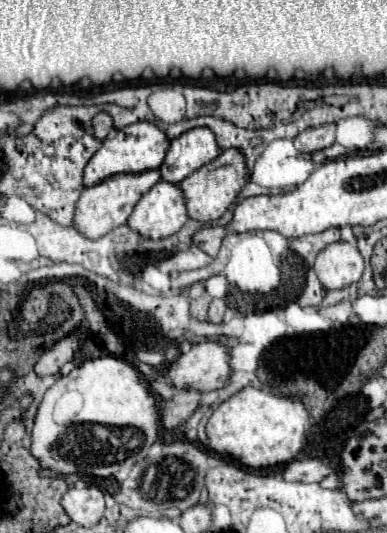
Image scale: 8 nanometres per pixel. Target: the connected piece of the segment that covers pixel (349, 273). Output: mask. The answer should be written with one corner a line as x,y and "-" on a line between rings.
340,240
318,254
314,270
326,290
340,290
360,280
364,272
364,258
356,246

